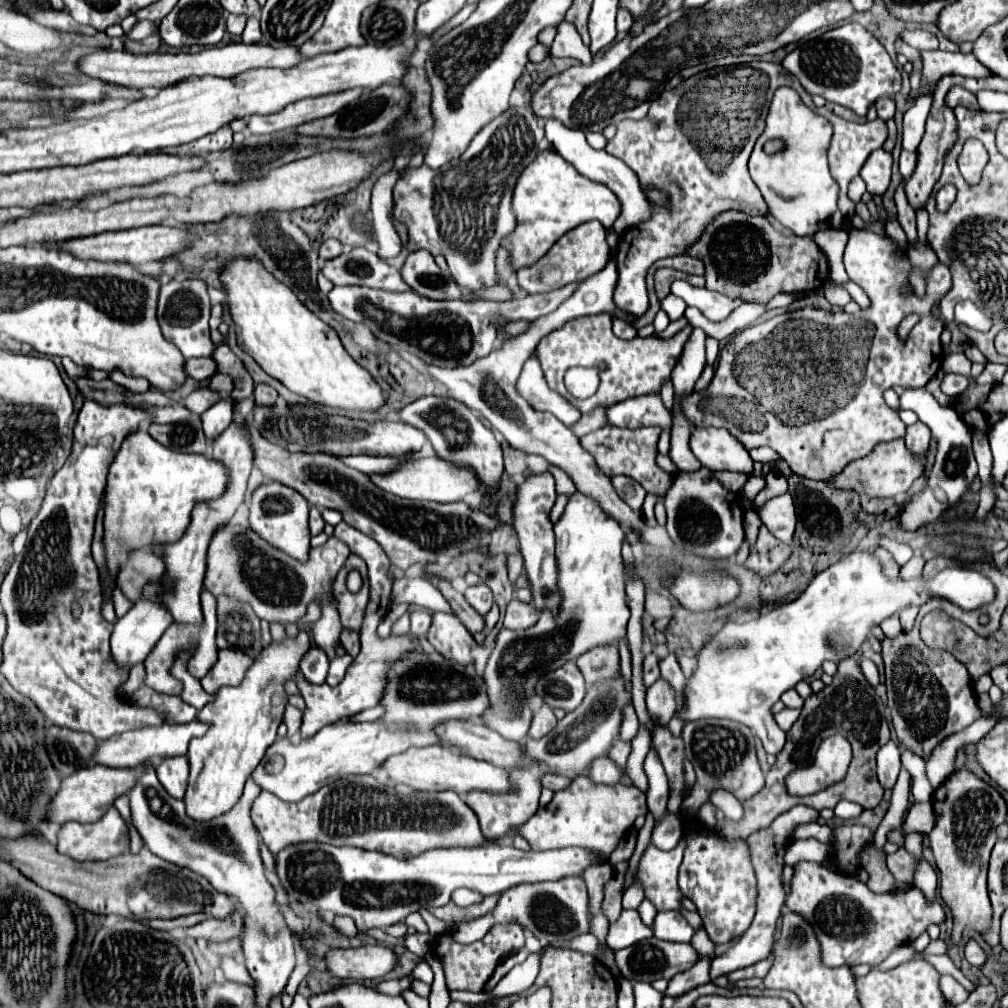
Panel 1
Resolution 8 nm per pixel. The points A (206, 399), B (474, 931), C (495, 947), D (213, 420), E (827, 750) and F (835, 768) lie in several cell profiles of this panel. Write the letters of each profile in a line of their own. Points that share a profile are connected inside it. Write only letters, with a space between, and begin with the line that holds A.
A
B
C
D
E F

